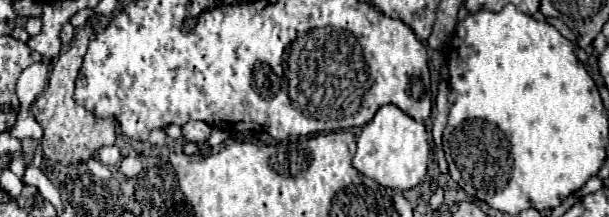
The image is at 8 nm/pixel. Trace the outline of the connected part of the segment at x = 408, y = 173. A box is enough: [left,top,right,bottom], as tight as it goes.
[354,105,428,189]

